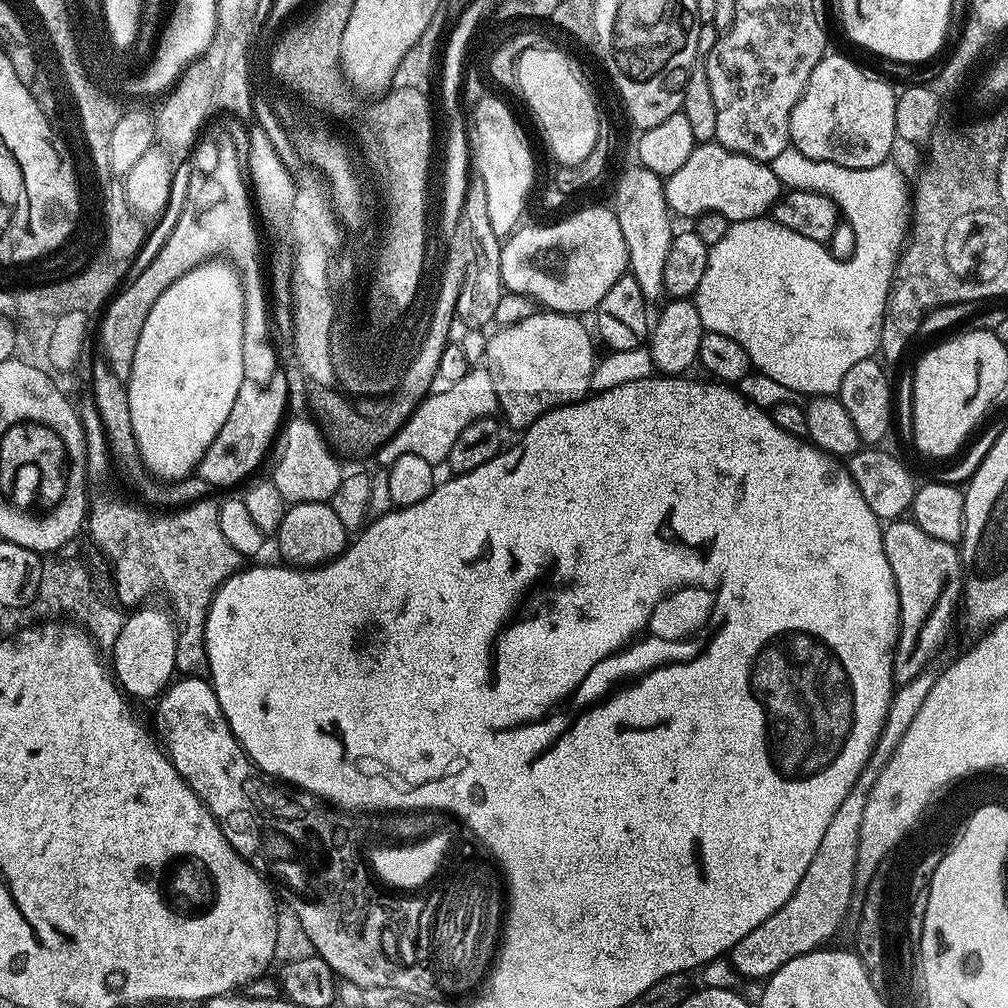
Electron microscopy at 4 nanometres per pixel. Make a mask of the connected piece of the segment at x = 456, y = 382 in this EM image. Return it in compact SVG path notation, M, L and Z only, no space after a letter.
M459 375L449 384L449 388L433 391L430 402L420 403L422 410L413 408L411 416L392 436L394 442L387 441L376 453L375 463L380 466L391 466L402 454L418 454L418 458L426 458L433 466L440 466L447 461L448 451L458 442L462 430L458 430L458 410L460 410L460 388L464 388L464 375Z

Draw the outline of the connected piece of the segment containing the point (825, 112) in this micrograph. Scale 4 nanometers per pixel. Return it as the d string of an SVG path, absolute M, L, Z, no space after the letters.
M825 54L818 66L814 66L802 98L790 114L790 144L810 159L850 168L878 166L892 156L892 143L898 140L895 128L897 89L892 89L882 77L871 76L866 69L859 68L850 57L832 55Z

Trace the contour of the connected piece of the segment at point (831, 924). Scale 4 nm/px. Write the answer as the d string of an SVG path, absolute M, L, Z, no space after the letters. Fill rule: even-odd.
M924 679L911 680L909 684L899 685L895 689L884 730L878 738L872 757L868 759L868 766L850 794L846 794L842 806L838 806L834 818L830 818L830 826L826 826L826 835L818 845L818 854L814 854L814 862L806 866L806 874L802 874L802 880L798 882L794 894L790 894L786 904L770 914L770 918L766 918L762 926L750 930L750 934L746 934L746 938L742 938L742 942L732 948L730 962L741 977L772 976L783 964L790 962L790 958L815 951L833 932L846 900L852 892L854 894L856 847L860 840L860 823L868 801L868 791L876 781L880 769L894 754L898 742L902 742L902 734L906 734L906 730L910 728L918 706L922 706L922 702L926 700L932 680Z

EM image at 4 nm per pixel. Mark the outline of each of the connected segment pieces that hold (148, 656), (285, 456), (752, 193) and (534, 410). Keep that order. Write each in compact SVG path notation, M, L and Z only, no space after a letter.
M144 610L136 612L133 616L129 615L124 621L122 632L118 635L117 641L114 642L110 649L112 655L112 668L116 671L115 683L129 697L137 696L140 700L148 700L159 697L169 684L173 683L177 675L176 670L176 633L177 627L167 611L158 612L156 610Z
M296 416L283 425L284 449L281 450L280 457L277 458L276 465L272 468L272 475L270 475L270 481L278 488L278 493L288 506L329 503L335 491L338 490L342 477L340 464L335 460L337 457L316 420L308 416L307 418Z
M715 142L697 144L696 149L690 154L690 158L686 158L686 163L682 165L681 169L674 170L674 174L663 181L663 186L668 207L677 217L680 215L695 218L706 212L716 212L719 216L725 216L729 222L759 220L767 217L775 209L782 196L782 185L771 166L726 150Z
M536 310L518 322L497 327L497 332L487 337L486 367L492 373L505 425L523 430L551 408L574 404L589 395L598 352L592 349L594 336L589 325L587 328L580 320L576 314Z

